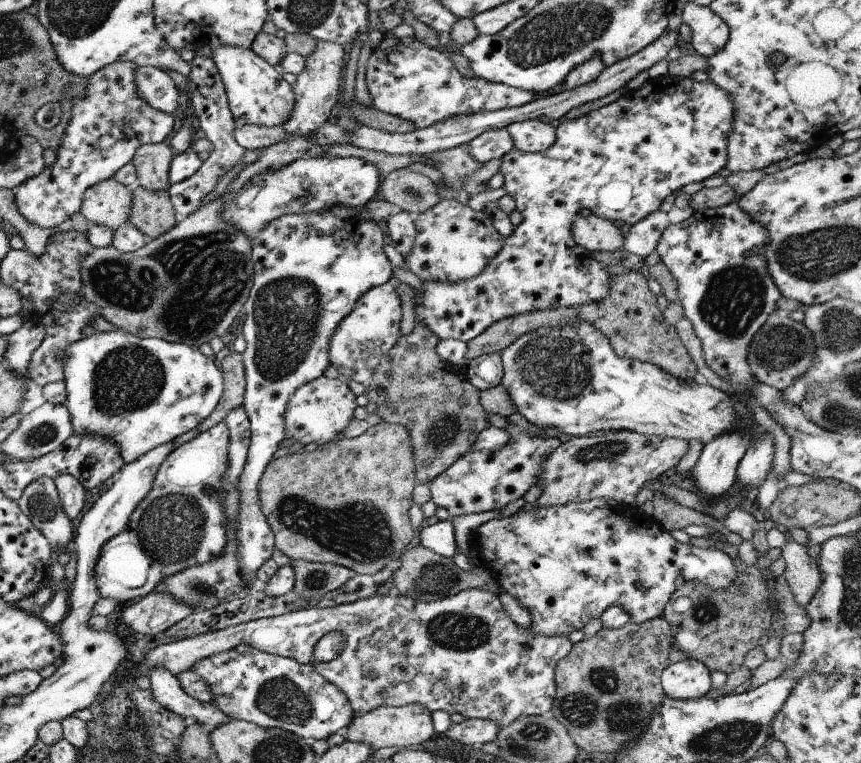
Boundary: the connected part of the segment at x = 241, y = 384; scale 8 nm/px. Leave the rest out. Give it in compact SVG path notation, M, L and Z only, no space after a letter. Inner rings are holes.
M230 351L218 363L221 376L223 376L223 386L221 398L211 411L211 414L195 426L198 433L215 426L221 422L228 412L233 408L239 407L243 402L244 388L245 388L245 373L243 356L241 353Z

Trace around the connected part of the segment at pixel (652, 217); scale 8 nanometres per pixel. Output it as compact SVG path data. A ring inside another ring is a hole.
M658 209L651 212L649 216L630 226L627 236L624 237L622 249L642 257L651 254L667 226L669 220L666 212Z

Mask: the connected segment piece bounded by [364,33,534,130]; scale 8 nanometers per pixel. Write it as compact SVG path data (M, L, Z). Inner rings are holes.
M383 35L379 45L365 62L365 88L375 109L411 122L415 130L449 120L453 116L495 112L523 106L534 100L534 92L525 92L503 83L461 76L444 52L416 40L415 37Z

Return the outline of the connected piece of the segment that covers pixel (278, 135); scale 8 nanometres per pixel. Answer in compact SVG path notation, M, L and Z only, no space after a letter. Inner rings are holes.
M255 125L235 126L233 138L235 142L245 150L259 150L277 144L287 134L283 126L262 127Z

